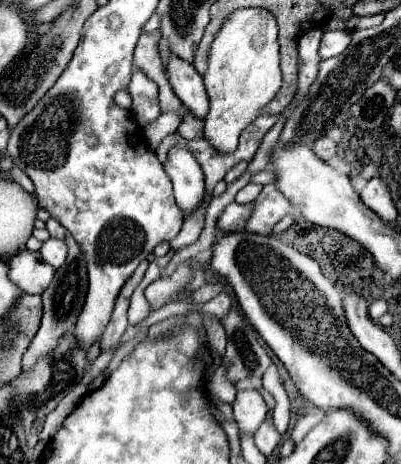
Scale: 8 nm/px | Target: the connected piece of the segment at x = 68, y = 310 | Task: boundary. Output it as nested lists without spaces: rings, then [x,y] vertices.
[[[50,217],[46,222],[46,229],[49,231],[50,236],[57,239],[65,239],[65,244],[69,246],[69,256],[63,264],[63,268],[59,268],[55,272],[55,278],[51,280],[49,288],[43,292],[43,320],[41,320],[41,328],[39,332],[35,334],[31,346],[27,348],[27,352],[23,354],[23,370],[29,370],[33,368],[39,358],[45,358],[45,356],[51,356],[59,344],[59,340],[65,336],[65,334],[71,334],[73,328],[75,328],[75,322],[77,322],[77,316],[79,312],[83,310],[83,304],[85,304],[85,296],[87,296],[87,262],[83,260],[83,254],[77,246],[77,242],[73,240],[73,236],[67,232],[67,230],[59,223],[59,221],[53,217]]]

